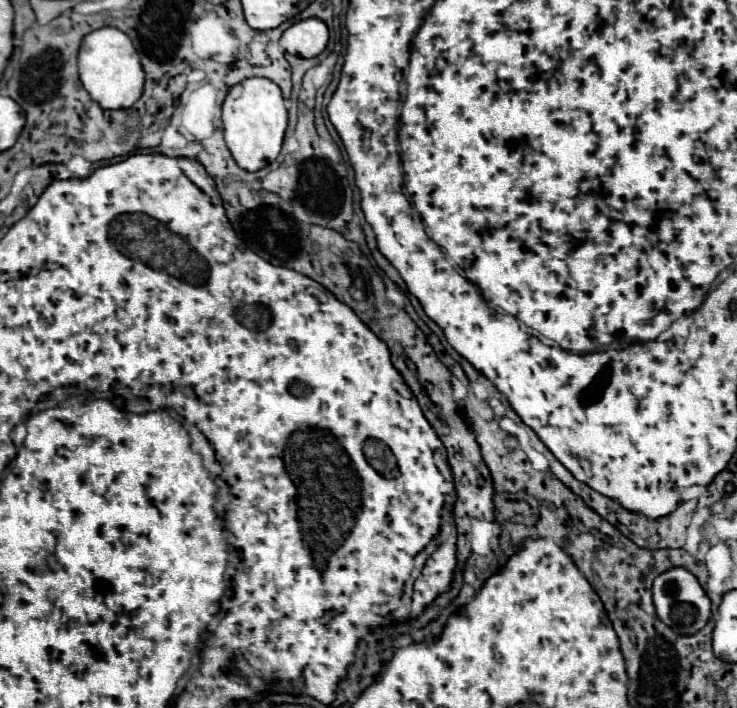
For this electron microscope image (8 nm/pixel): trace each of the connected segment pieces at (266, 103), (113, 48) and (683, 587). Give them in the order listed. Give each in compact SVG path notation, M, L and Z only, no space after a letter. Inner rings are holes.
M247 78L231 86L223 102L223 128L227 148L243 170L255 172L271 164L279 156L287 128L287 108L281 88L269 78Z
M109 26L93 30L83 38L79 48L79 76L91 98L107 110L133 106L143 92L145 80L145 72L141 68L135 46L131 44L131 38L125 32Z
M671 568L653 580L653 602L657 616L677 634L695 634L707 624L711 616L711 602L705 590L701 588L699 580L685 568Z

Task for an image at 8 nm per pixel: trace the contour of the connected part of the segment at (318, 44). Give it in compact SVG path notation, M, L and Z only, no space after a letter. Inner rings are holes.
M307 18L289 26L279 42L293 56L315 58L325 50L327 40L329 40L329 30L325 22L319 18Z

